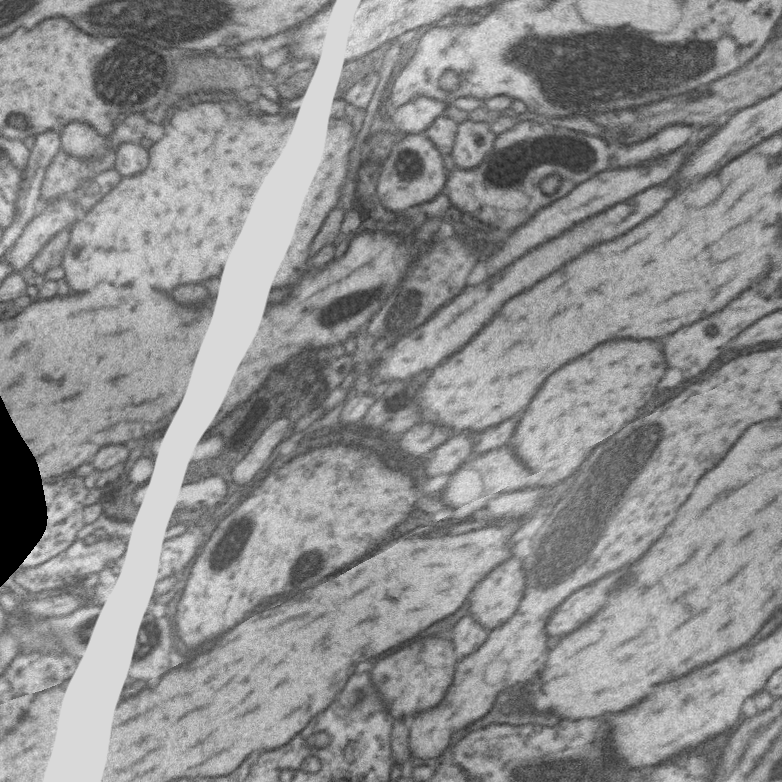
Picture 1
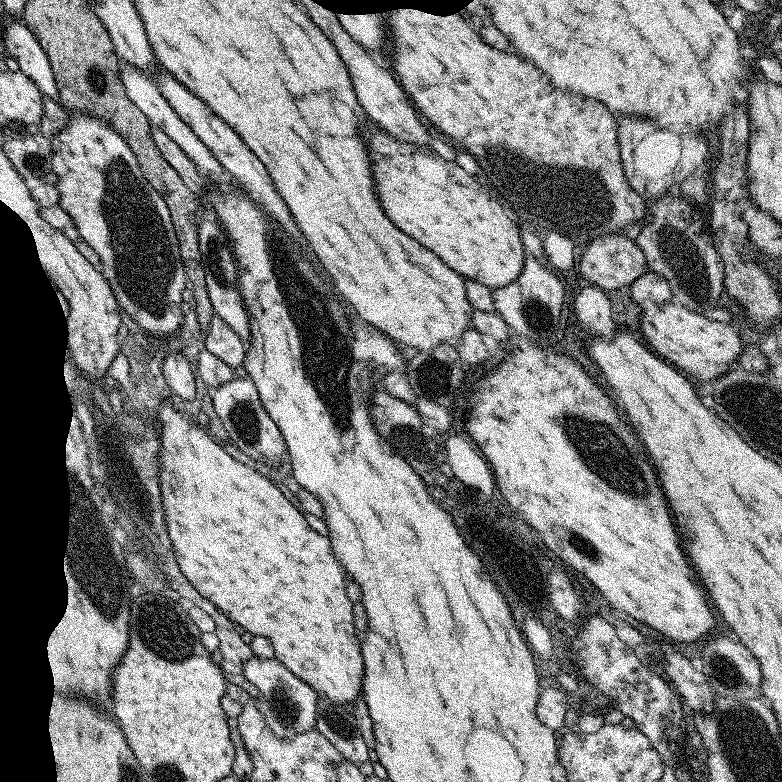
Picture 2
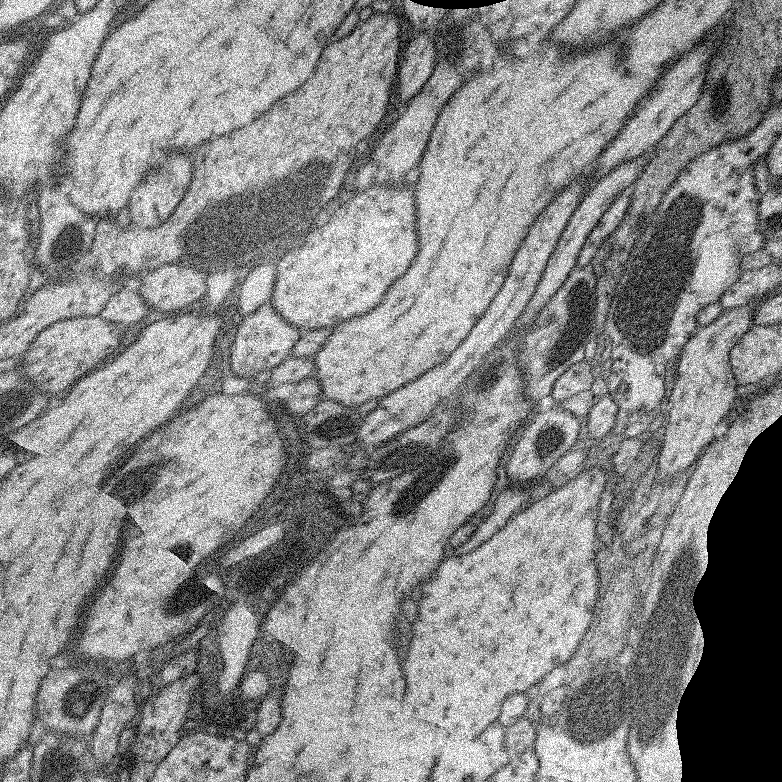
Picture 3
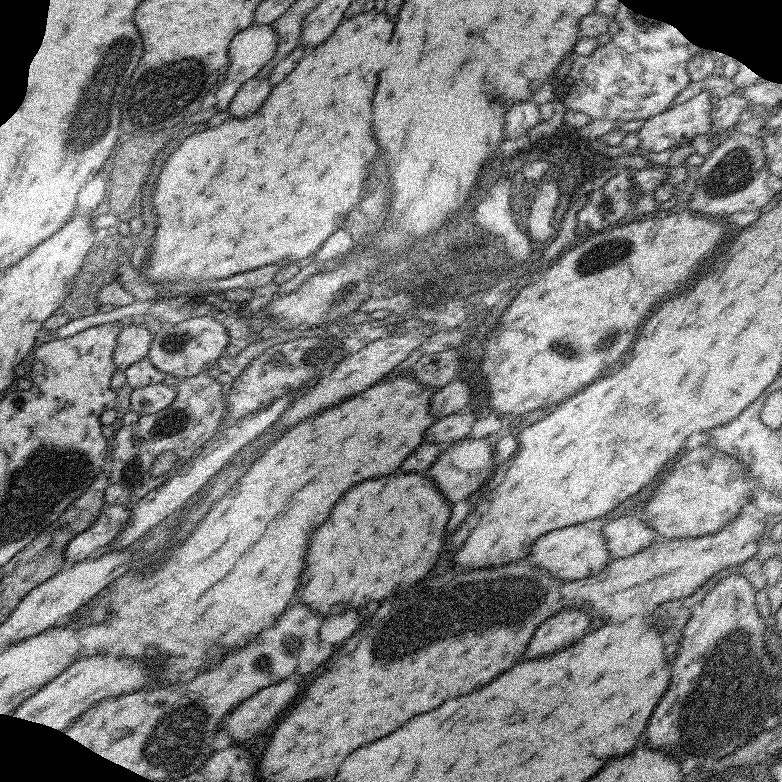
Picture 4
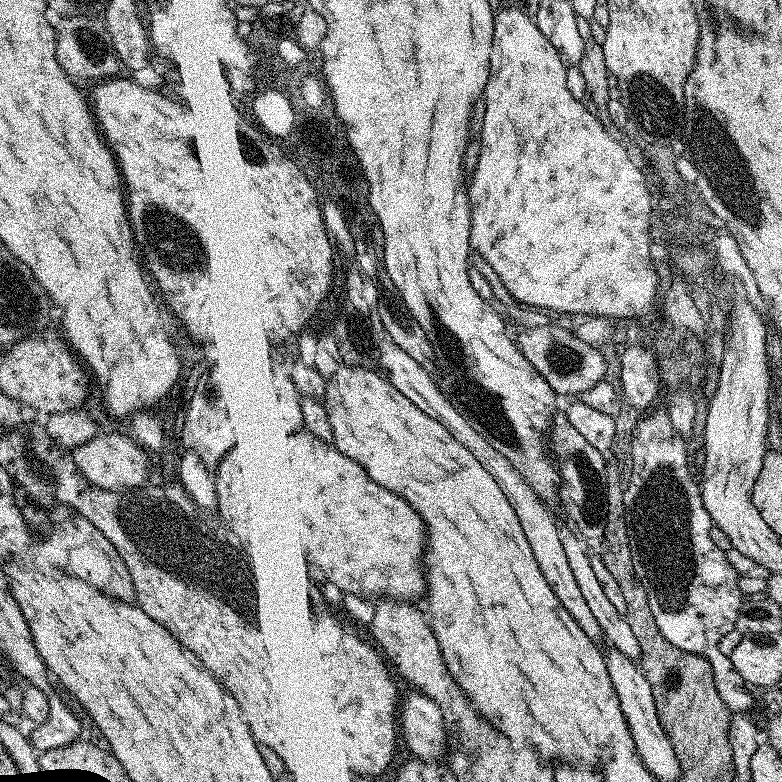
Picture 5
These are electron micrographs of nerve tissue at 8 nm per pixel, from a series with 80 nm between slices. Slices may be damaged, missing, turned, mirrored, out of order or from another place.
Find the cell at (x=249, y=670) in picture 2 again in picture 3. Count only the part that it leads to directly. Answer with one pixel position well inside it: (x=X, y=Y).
(x=514, y=778)

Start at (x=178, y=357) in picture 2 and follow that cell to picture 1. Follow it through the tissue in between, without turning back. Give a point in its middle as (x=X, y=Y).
(x=413, y=118)

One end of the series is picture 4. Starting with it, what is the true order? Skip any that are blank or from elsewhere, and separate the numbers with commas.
4, 1, 3, 5, 2

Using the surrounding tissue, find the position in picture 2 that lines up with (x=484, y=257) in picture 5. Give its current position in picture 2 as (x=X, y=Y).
(x=312, y=527)

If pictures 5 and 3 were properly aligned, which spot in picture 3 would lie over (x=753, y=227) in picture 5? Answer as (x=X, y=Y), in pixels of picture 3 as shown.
(x=695, y=525)

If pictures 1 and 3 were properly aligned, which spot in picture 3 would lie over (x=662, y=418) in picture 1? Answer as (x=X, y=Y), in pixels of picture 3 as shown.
(x=327, y=168)

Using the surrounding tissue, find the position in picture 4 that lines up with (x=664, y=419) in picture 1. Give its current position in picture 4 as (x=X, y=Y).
(x=359, y=665)

